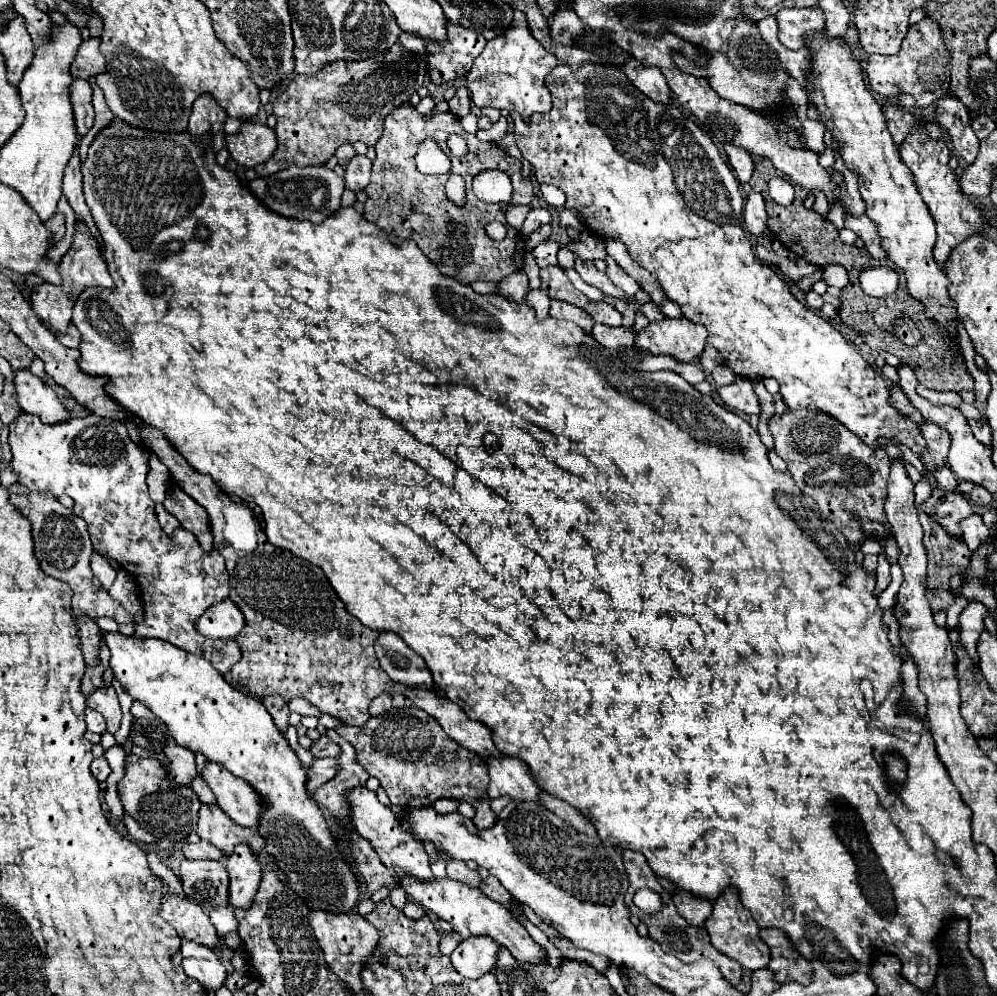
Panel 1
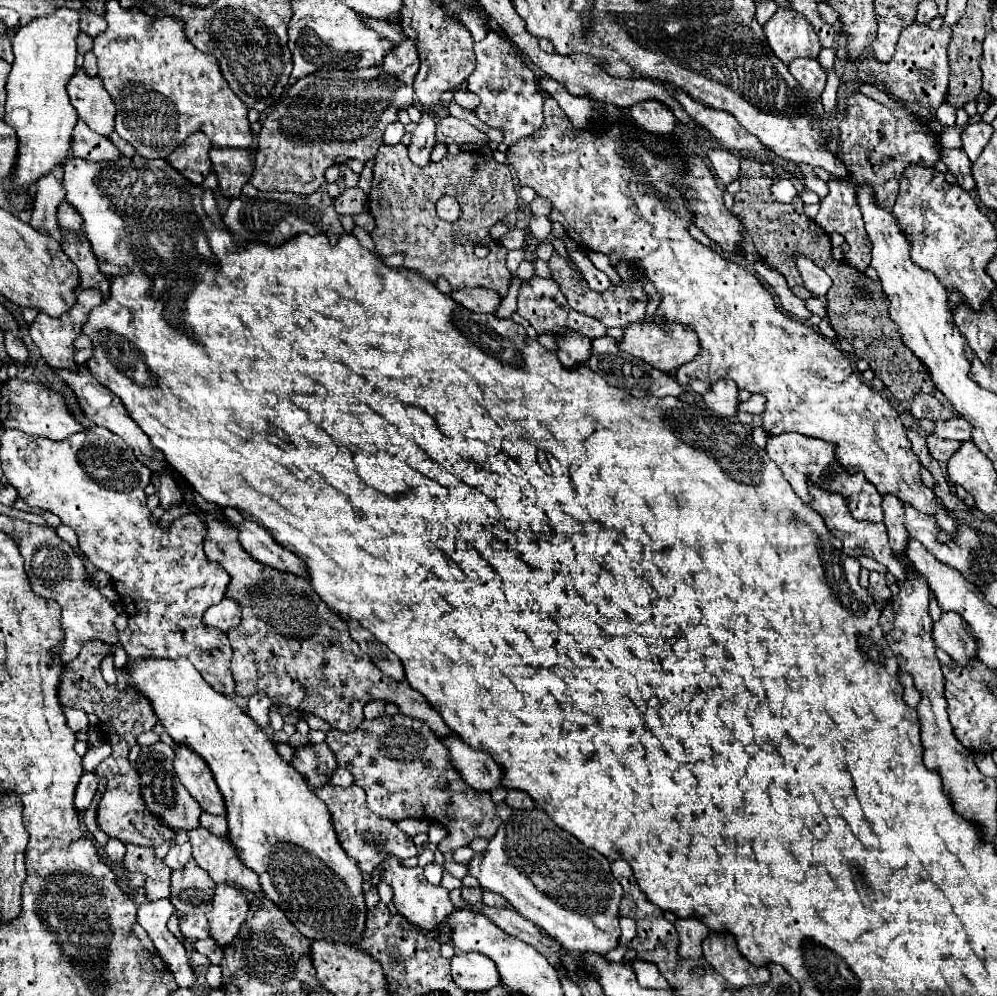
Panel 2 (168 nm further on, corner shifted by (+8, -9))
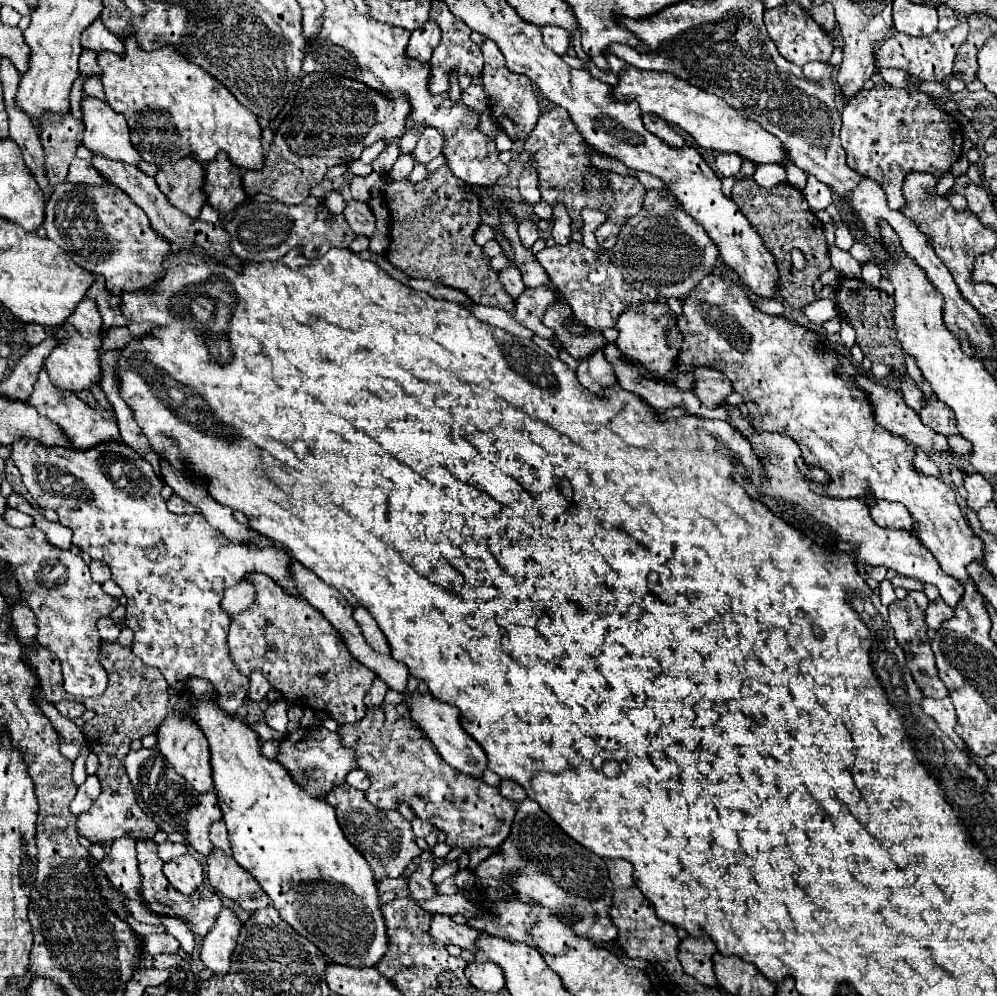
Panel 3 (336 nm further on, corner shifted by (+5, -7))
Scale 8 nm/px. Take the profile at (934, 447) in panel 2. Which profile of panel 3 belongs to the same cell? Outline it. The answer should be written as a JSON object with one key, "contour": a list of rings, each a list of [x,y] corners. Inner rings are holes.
{"contour":[[[951,435],[949,439],[949,445],[951,445],[951,453],[955,455],[969,455],[971,453],[971,443],[959,435]]]}

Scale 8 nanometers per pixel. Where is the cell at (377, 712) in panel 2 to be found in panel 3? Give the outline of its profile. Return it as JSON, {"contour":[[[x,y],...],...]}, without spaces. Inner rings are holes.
{"contour":[[[375,679],[369,693],[365,695],[365,705],[381,705],[385,693],[387,693],[387,685],[381,679]]]}

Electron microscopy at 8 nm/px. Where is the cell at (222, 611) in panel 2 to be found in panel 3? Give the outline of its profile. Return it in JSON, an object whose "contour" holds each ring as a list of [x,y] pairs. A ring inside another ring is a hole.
{"contour":[[[243,579],[225,591],[221,599],[221,607],[225,613],[233,617],[235,613],[241,613],[243,609],[247,609],[253,601],[255,601],[255,587],[251,581]]]}

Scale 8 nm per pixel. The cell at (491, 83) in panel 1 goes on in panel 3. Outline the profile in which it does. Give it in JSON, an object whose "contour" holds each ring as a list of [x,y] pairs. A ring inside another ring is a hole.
{"contour":[[[487,39],[481,45],[481,53],[485,57],[485,69],[481,73],[481,79],[483,79],[483,89],[485,89],[487,97],[489,97],[493,117],[499,123],[501,131],[505,131],[513,141],[519,141],[519,139],[527,137],[535,129],[537,119],[539,119],[539,103],[537,103],[537,97],[535,97],[533,85],[531,85],[531,81],[527,77],[511,73],[505,67],[503,53],[499,51],[499,47],[493,41]]]}

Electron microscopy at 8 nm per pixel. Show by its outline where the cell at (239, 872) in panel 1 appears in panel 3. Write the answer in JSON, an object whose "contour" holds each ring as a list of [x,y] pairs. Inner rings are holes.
{"contour":[[[223,909],[213,925],[213,929],[203,937],[201,961],[213,975],[223,975],[231,967],[231,953],[237,945],[241,923],[237,915]]]}

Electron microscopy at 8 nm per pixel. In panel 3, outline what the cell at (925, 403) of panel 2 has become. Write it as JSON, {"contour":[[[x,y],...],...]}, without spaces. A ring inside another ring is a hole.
{"contour":[[[907,377],[907,379],[901,379],[899,389],[901,389],[903,399],[907,401],[907,405],[919,413],[925,403],[923,403],[923,393],[921,393],[921,389],[915,385],[915,381],[909,379],[909,377]]]}

